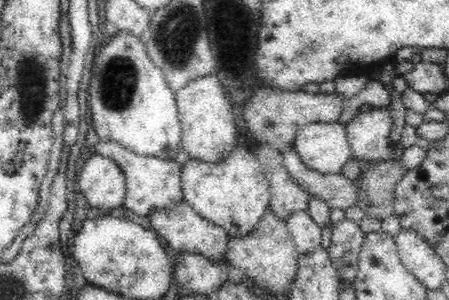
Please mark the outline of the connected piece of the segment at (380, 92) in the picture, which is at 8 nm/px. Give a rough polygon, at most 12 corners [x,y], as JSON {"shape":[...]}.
{"shape":[[371,80],[345,101],[337,121],[347,124],[364,108],[384,107],[391,93]]}

